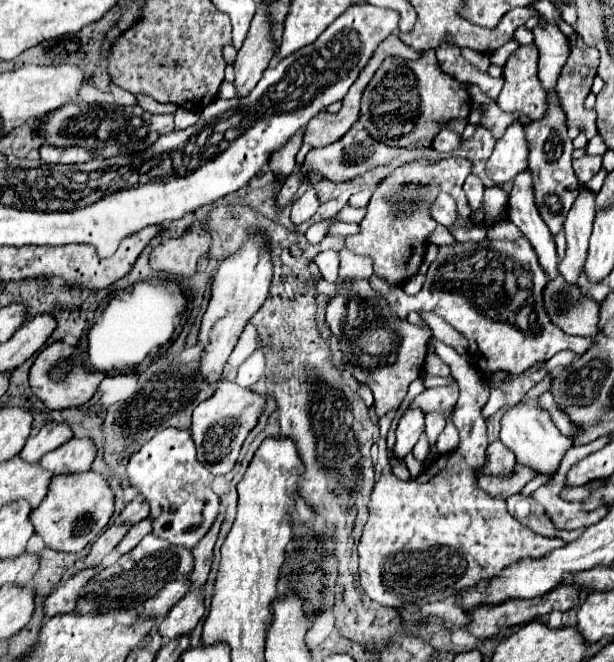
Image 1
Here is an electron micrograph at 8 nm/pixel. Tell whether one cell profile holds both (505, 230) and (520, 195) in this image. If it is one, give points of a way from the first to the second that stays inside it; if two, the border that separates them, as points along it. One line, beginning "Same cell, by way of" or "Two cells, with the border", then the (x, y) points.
Two cells, with the border (507, 218), (509, 221), (511, 221), (511, 223), (514, 223), (515, 225), (517, 225), (519, 229), (521, 229), (524, 236)

